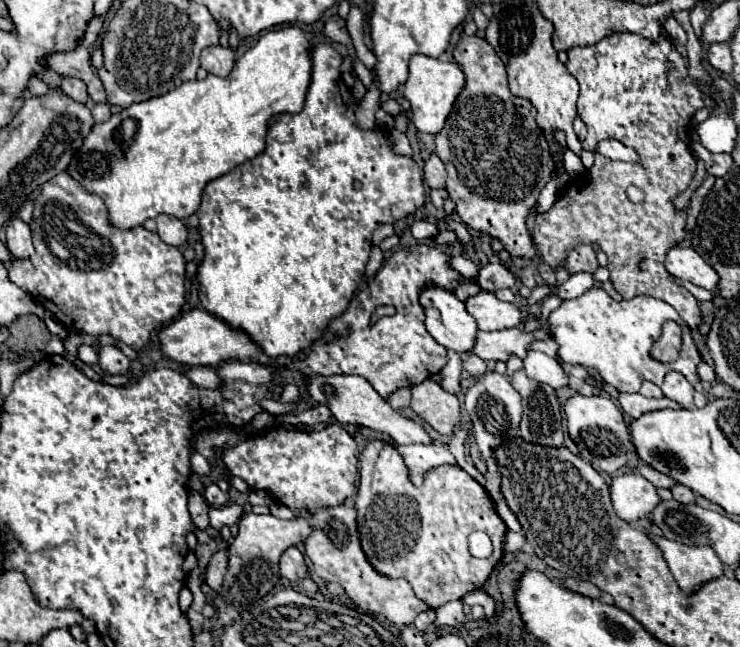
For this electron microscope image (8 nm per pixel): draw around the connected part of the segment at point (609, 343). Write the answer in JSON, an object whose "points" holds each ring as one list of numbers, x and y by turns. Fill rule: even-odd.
{"points":[[600,285,576,299,562,301,562,305,548,317,552,339,558,343,558,355,564,363,582,365,600,373,600,377,622,393,638,393,644,381,660,385,670,371,682,373,692,385,700,383,696,367,704,361,692,339,690,327,676,313,676,309,654,297,634,297,614,301],[674,321,682,329,682,349,674,363,660,363,652,357,652,345,662,335,662,325]]}

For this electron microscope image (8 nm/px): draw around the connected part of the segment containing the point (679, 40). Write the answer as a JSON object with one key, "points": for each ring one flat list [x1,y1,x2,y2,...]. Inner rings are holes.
{"points":[[672,17,664,23,664,33,666,33,676,45,686,45,686,33,684,33,684,29,682,29]]}

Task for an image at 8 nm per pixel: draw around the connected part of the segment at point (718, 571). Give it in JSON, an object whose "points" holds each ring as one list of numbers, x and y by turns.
{"points":[[646,529,646,534,660,547,670,567,670,573,686,593,724,573,722,561,710,547,690,547,663,536,656,536,650,529]]}

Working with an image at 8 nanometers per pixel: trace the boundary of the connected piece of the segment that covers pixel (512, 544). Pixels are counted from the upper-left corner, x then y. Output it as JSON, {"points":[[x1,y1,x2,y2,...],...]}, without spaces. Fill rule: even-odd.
{"points":[[508,531,504,540,504,552,513,553,522,551,525,543,526,538,523,534]]}

